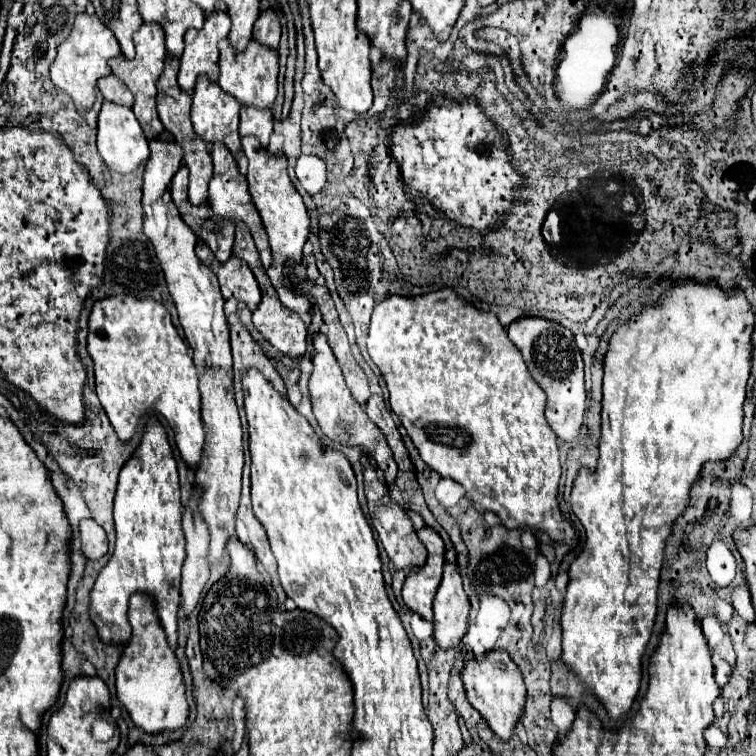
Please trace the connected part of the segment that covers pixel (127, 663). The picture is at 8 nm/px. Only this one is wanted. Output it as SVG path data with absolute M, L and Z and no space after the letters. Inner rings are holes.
M135 593L129 601L129 621L133 635L123 649L121 661L115 669L117 677L117 697L121 705L129 711L133 723L147 733L157 733L161 729L179 729L189 717L189 705L185 699L185 679L169 647L159 615L155 613L155 601L149 595Z

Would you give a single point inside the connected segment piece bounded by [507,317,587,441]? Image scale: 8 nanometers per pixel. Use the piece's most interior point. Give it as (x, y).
(549, 350)

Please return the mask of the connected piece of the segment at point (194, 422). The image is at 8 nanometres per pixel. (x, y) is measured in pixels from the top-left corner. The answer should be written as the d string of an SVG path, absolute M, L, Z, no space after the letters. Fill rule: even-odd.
M109 295L99 299L89 315L89 335L87 335L87 351L93 359L95 367L95 383L97 397L121 441L129 441L135 433L135 427L141 415L147 409L155 409L173 425L175 443L181 451L183 461L189 467L195 467L201 459L203 449L203 423L201 423L201 393L197 387L197 371L185 341L179 337L177 329L171 323L169 311L163 303L155 299L135 299L133 295Z

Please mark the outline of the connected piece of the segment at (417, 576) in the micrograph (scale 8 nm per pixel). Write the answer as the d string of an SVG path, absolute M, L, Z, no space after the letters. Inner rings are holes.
M429 527L417 531L419 539L429 551L429 557L423 567L411 569L403 583L403 601L405 605L419 613L425 621L433 621L433 597L443 577L443 563L445 563L445 545L443 539Z

